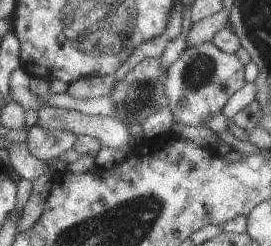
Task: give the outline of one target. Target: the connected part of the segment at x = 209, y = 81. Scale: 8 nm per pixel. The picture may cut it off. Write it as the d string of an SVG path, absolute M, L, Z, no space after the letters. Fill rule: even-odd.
M213 41L201 46L190 46L168 68L164 83L168 107L175 119L185 126L204 127L212 115L222 113L230 98L247 84L240 57L221 50Z

